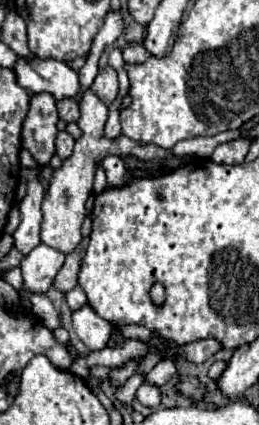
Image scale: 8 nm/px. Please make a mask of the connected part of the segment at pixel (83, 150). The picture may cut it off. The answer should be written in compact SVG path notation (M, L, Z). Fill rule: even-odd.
M88 88L84 94L82 94L82 100L80 100L80 120L78 120L78 126L82 130L82 136L76 140L76 146L74 146L74 152L70 156L70 160L64 160L64 166L60 170L56 170L52 174L52 180L50 180L50 186L48 186L48 194L44 198L44 204L42 204L42 212L44 212L44 220L42 220L42 232L40 232L40 238L44 244L64 252L64 254L70 254L78 248L78 244L82 242L82 222L84 218L88 216L88 210L86 210L86 200L88 196L92 194L92 188L94 188L94 174L96 174L96 168L102 164L102 160L110 154L116 154L116 156L136 156L140 160L162 160L166 156L170 156L170 150L164 150L164 148L158 148L154 144L144 144L144 142L134 142L130 138L118 138L118 140L106 140L104 138L104 124L106 124L108 117L108 108L100 102L100 98L92 92L92 88Z

